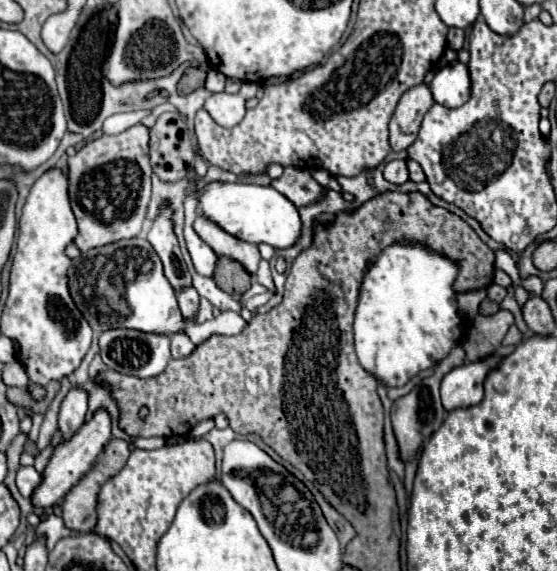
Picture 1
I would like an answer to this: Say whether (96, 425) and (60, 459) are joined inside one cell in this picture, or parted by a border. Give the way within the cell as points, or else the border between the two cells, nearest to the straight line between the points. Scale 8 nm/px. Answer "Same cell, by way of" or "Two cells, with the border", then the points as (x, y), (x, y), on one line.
Same cell, by way of (77, 441)

